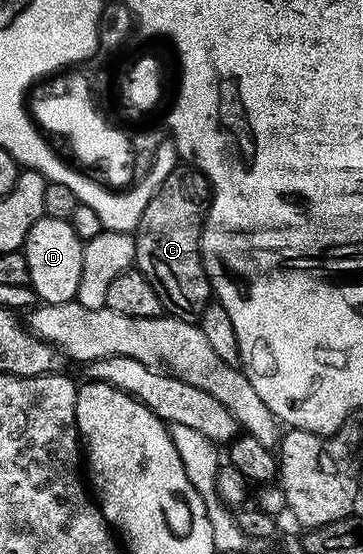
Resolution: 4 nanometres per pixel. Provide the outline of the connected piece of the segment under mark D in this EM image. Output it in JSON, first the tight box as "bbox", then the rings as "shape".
{"bbox":[24,217,83,305],"shape":[[[41,217],[32,227],[32,231],[28,231],[24,252],[28,259],[29,286],[39,302],[55,305],[68,303],[77,298],[82,270],[83,244],[69,221],[64,219]]]}

